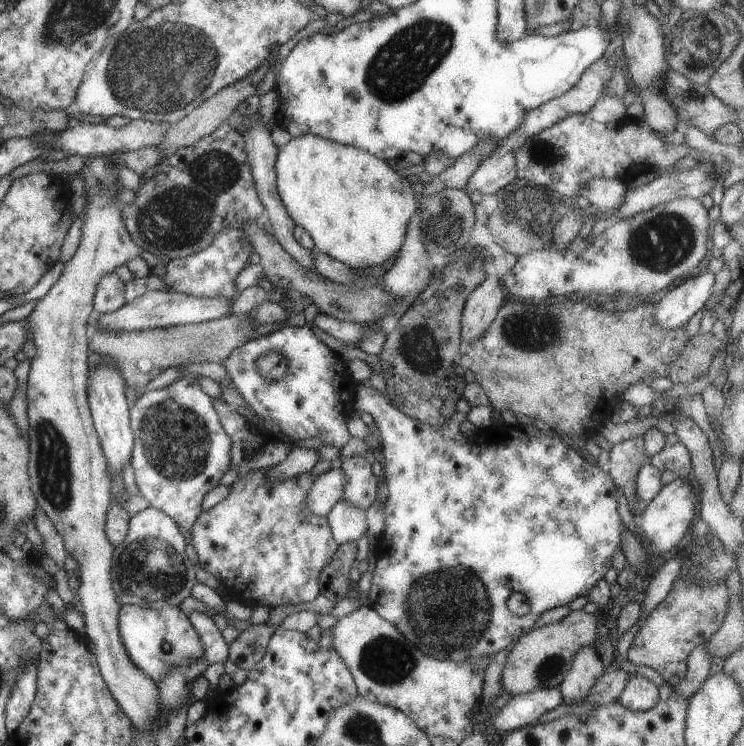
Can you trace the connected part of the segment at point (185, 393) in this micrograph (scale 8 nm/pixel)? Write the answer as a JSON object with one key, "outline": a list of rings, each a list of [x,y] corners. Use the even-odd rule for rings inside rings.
{"outline":[[[190,375],[175,380],[164,388],[144,391],[128,407],[134,440],[130,464],[134,472],[135,488],[138,488],[138,494],[149,503],[149,507],[168,514],[183,530],[189,530],[202,511],[202,496],[217,485],[221,476],[230,469],[231,439],[221,428],[219,417],[212,405],[212,397],[193,384],[194,377],[196,376]]]}

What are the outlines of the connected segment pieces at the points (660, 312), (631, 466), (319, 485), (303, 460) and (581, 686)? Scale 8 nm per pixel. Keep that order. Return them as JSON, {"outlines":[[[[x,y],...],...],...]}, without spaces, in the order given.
{"outlines":[[[[705,269],[667,291],[656,302],[655,322],[665,330],[685,325],[697,310],[702,309],[713,290],[713,283],[714,274]]],[[[631,437],[614,444],[601,460],[614,484],[622,490],[628,508],[636,518],[641,514],[643,505],[636,495],[635,479],[637,471],[647,462],[649,458],[644,451],[644,437]]],[[[338,463],[317,475],[305,499],[307,510],[311,514],[325,517],[329,509],[342,498],[345,481]]],[[[293,447],[280,463],[270,467],[266,473],[268,479],[275,482],[282,481],[310,471],[318,461],[318,454],[315,450],[305,447]]],[[[594,645],[581,647],[572,658],[571,668],[558,684],[562,701],[569,705],[579,704],[604,671]]]]}

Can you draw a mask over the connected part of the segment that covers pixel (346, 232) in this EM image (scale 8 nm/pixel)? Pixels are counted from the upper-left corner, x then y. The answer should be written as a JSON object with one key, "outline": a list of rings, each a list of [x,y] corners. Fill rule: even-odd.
{"outline":[[[301,135],[278,148],[274,173],[287,214],[311,235],[313,250],[357,271],[380,267],[398,253],[417,199],[407,178],[397,175],[384,160],[360,148]]]}

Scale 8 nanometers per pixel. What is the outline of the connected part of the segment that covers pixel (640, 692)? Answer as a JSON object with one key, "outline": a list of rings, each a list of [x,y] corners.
{"outline":[[[631,675],[617,702],[635,712],[643,712],[655,706],[658,700],[657,688],[641,675]]]}

